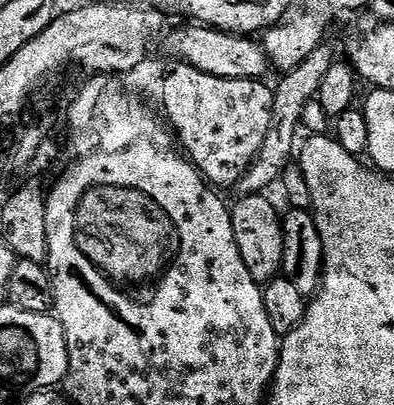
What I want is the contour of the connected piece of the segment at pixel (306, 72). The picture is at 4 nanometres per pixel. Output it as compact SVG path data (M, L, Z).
M323 42L295 70L284 73L280 77L281 81L275 84L273 88L273 113L271 114L271 130L267 130L267 138L263 138L263 146L255 158L255 162L243 174L243 178L237 184L236 191L241 196L255 196L258 194L268 193L269 187L276 185L281 176L285 173L286 168L290 167L291 160L289 155L294 155L298 147L297 127L301 124L301 119L305 116L305 107L314 103L319 86L323 86L323 77L326 76L327 70L335 62L333 48L329 42Z

